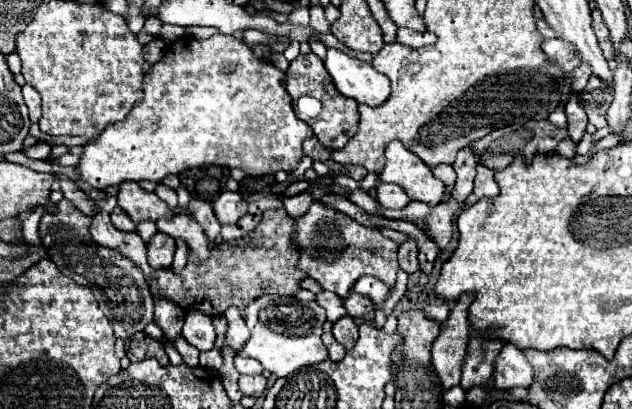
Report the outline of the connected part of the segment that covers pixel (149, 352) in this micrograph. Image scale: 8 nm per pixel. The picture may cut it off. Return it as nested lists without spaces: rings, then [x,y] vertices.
[[[144,338],[144,344],[146,344],[146,358],[156,358],[162,366],[168,366],[168,356],[164,352],[164,344],[160,340],[154,340],[154,338]]]

